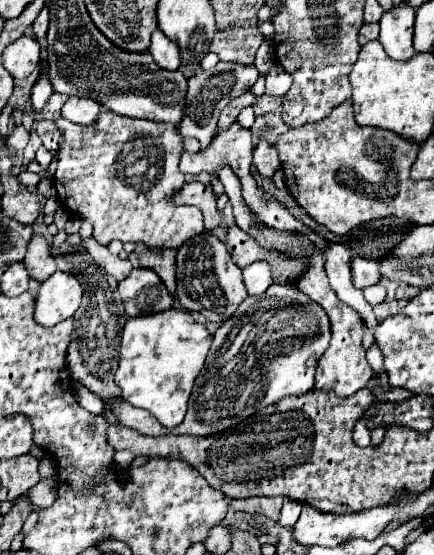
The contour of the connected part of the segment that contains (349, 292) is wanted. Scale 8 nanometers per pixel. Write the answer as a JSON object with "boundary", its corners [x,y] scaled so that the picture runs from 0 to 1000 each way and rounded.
{"boundary":[[[753,434],[753,441],[744,441],[744,467],[753,470],[753,499],[758,499],[758,514],[772,524],[772,532],[795,550],[813,553],[832,568],[850,595],[864,595],[876,580],[864,571],[859,553],[836,539],[836,528],[827,521],[818,521],[809,510],[804,449],[790,438]]]}

